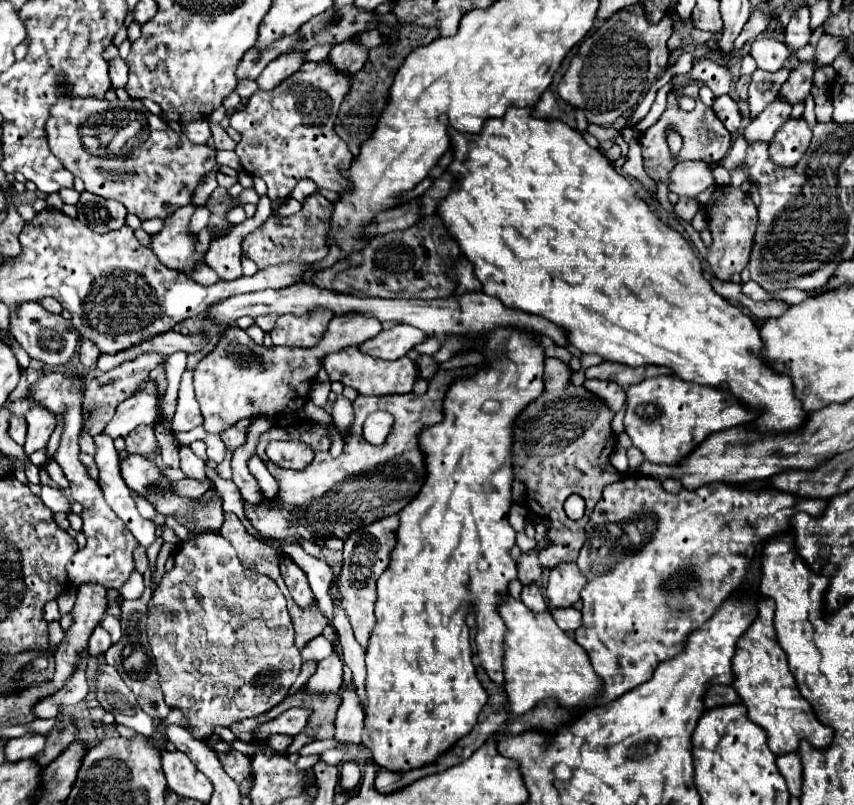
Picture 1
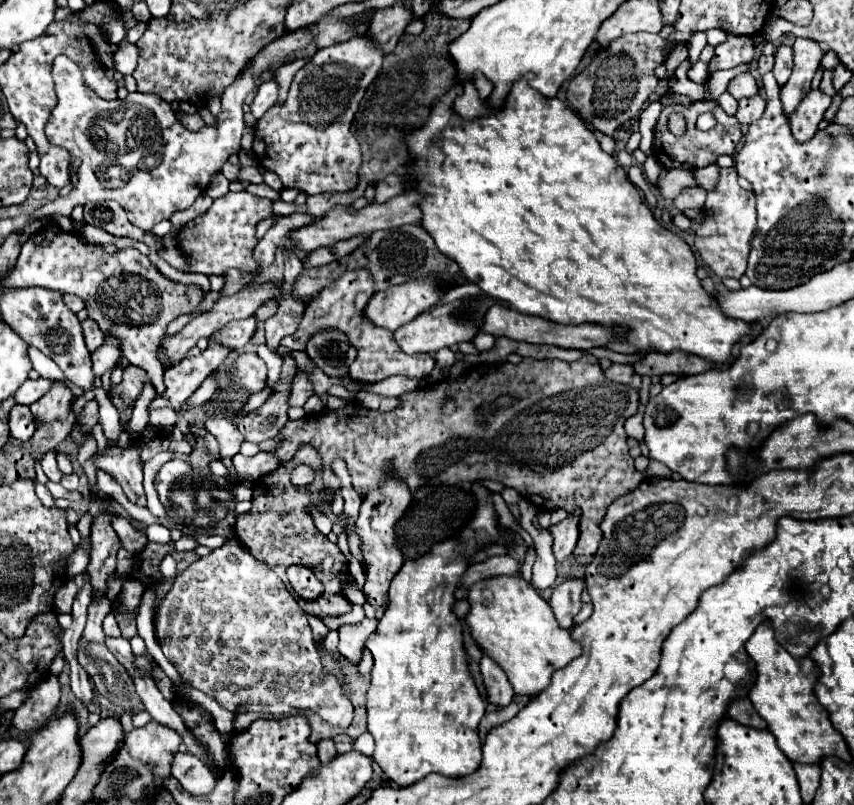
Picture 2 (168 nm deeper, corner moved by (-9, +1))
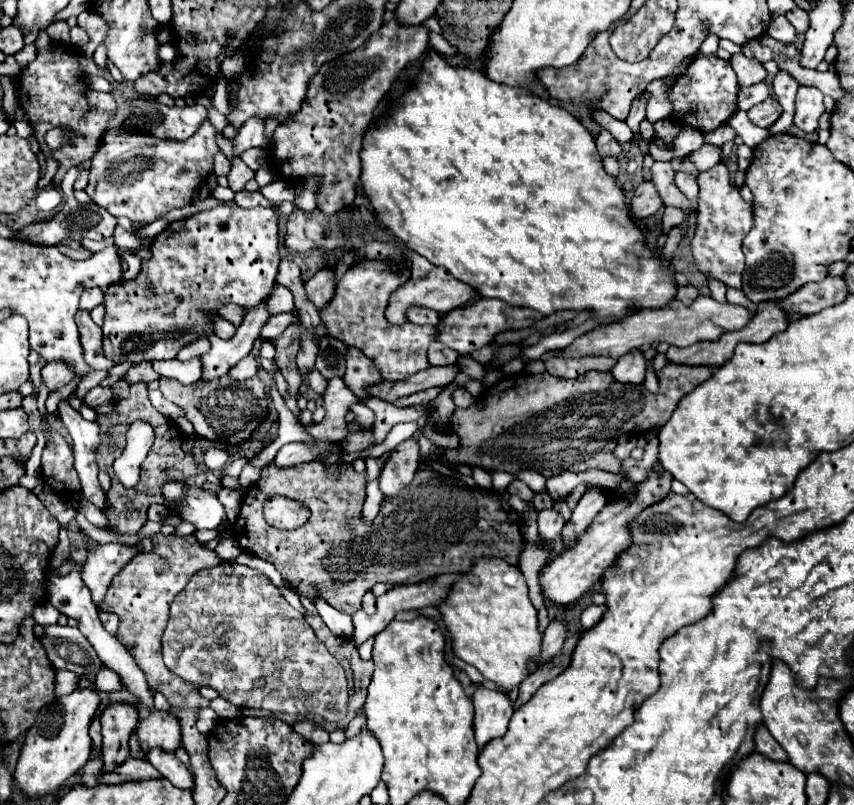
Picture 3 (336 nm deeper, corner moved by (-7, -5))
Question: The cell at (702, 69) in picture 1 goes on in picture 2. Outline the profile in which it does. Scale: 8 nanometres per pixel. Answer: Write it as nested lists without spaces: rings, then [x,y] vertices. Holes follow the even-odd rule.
[[[740,74],[738,78],[734,78],[730,84],[728,84],[728,92],[736,98],[736,100],[742,100],[742,98],[752,98],[758,94],[758,82],[752,74]]]

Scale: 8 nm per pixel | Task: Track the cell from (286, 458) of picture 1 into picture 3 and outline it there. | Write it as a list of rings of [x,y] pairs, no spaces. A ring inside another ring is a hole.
[[[306,462],[288,470],[274,468],[268,464],[262,468],[260,480],[246,490],[242,498],[242,510],[238,520],[232,526],[232,534],[238,540],[240,548],[246,554],[254,554],[258,558],[264,558],[276,566],[276,570],[284,576],[288,584],[294,584],[294,588],[300,594],[306,594],[310,600],[314,594],[322,596],[332,608],[354,614],[360,604],[366,590],[370,590],[376,582],[386,584],[418,584],[426,578],[446,574],[446,572],[468,572],[472,570],[474,562],[478,558],[500,558],[508,564],[516,566],[520,556],[504,556],[512,552],[520,552],[520,528],[518,520],[512,520],[512,512],[508,506],[502,506],[502,500],[498,494],[482,496],[474,490],[464,490],[464,482],[458,480],[454,474],[448,474],[450,470],[434,470],[434,468],[422,468],[416,472],[414,482],[402,490],[402,494],[394,498],[386,498],[382,502],[382,508],[372,524],[366,524],[360,516],[362,504],[366,498],[364,488],[364,474],[356,474],[350,464],[344,464],[342,476],[338,480],[330,480],[324,472],[324,466],[320,462]],[[272,494],[286,496],[304,508],[310,510],[308,522],[294,530],[278,530],[270,526],[264,518],[264,504]]]

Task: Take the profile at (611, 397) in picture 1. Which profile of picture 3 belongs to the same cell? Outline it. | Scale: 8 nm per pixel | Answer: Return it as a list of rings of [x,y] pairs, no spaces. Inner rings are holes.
[[[640,350],[624,354],[622,358],[618,358],[616,366],[612,368],[612,376],[616,382],[634,384],[634,386],[644,384],[644,372],[646,372],[646,360]]]

